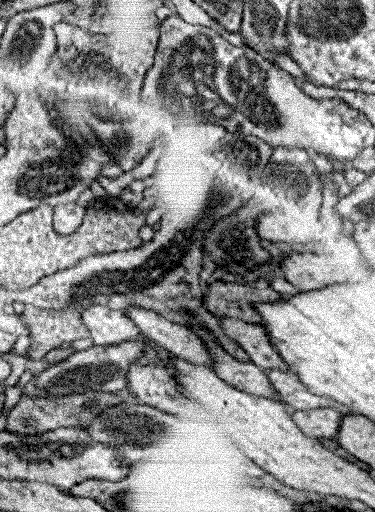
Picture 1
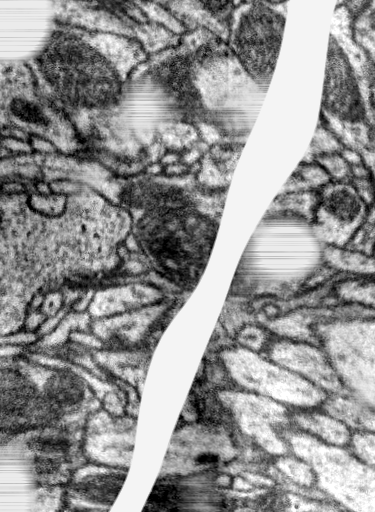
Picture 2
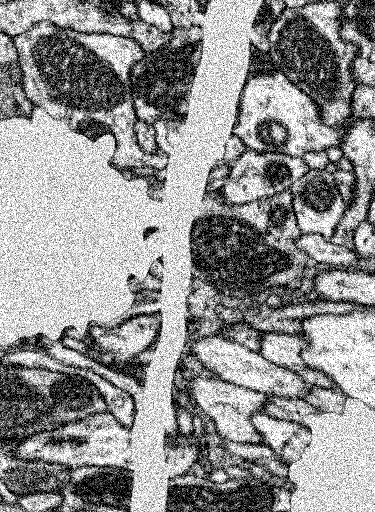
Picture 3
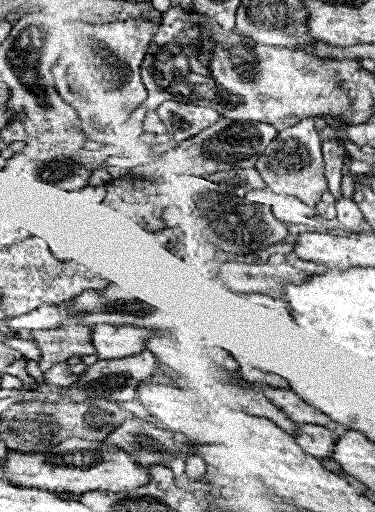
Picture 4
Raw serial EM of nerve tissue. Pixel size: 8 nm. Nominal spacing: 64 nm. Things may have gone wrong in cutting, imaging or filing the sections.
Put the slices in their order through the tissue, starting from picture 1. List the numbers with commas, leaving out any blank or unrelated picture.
1, 4, 3, 2

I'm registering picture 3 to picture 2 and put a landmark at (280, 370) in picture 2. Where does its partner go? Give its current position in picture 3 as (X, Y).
(278, 368)

